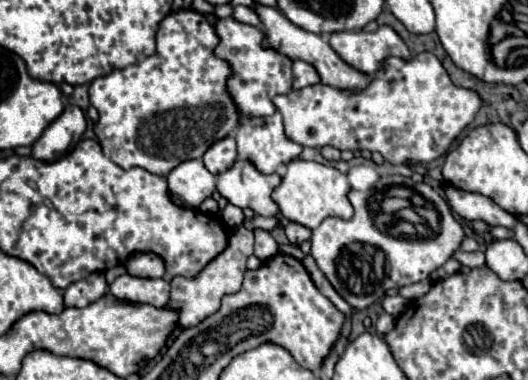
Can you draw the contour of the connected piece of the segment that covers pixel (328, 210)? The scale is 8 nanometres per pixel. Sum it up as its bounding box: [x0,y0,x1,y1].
[273,159,353,229]

